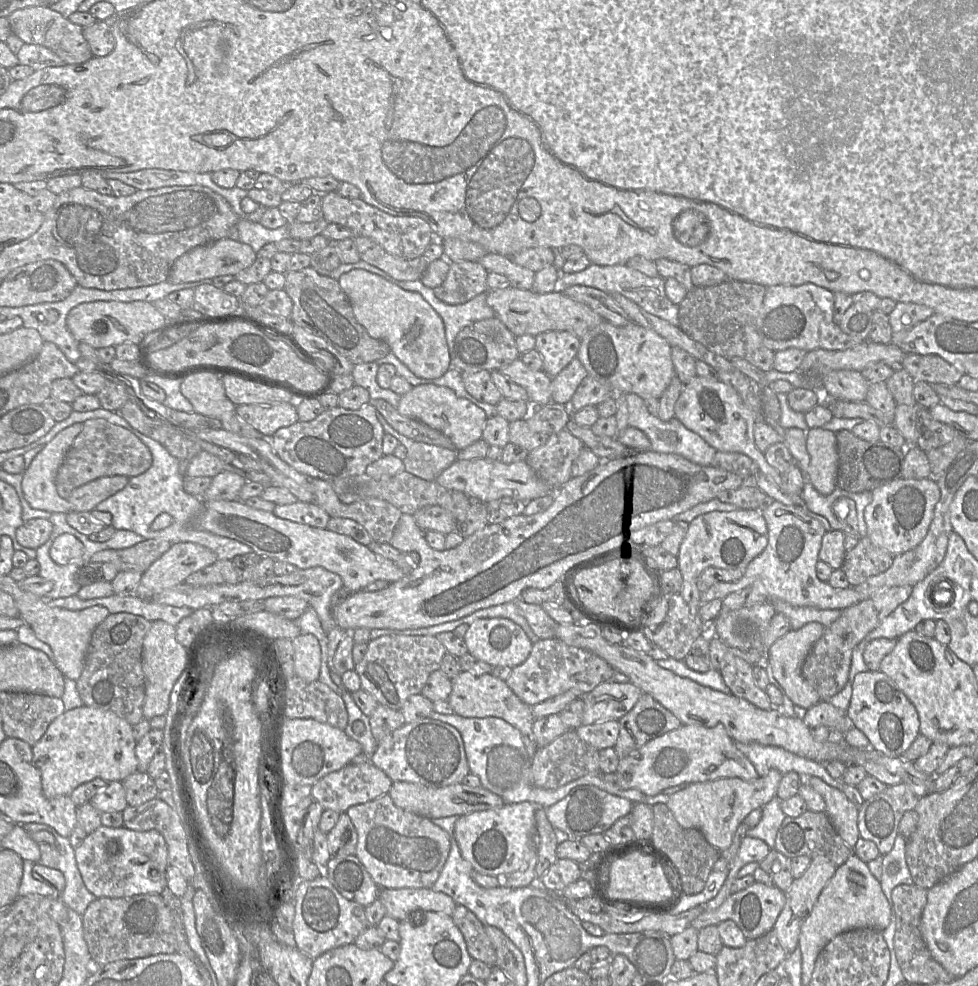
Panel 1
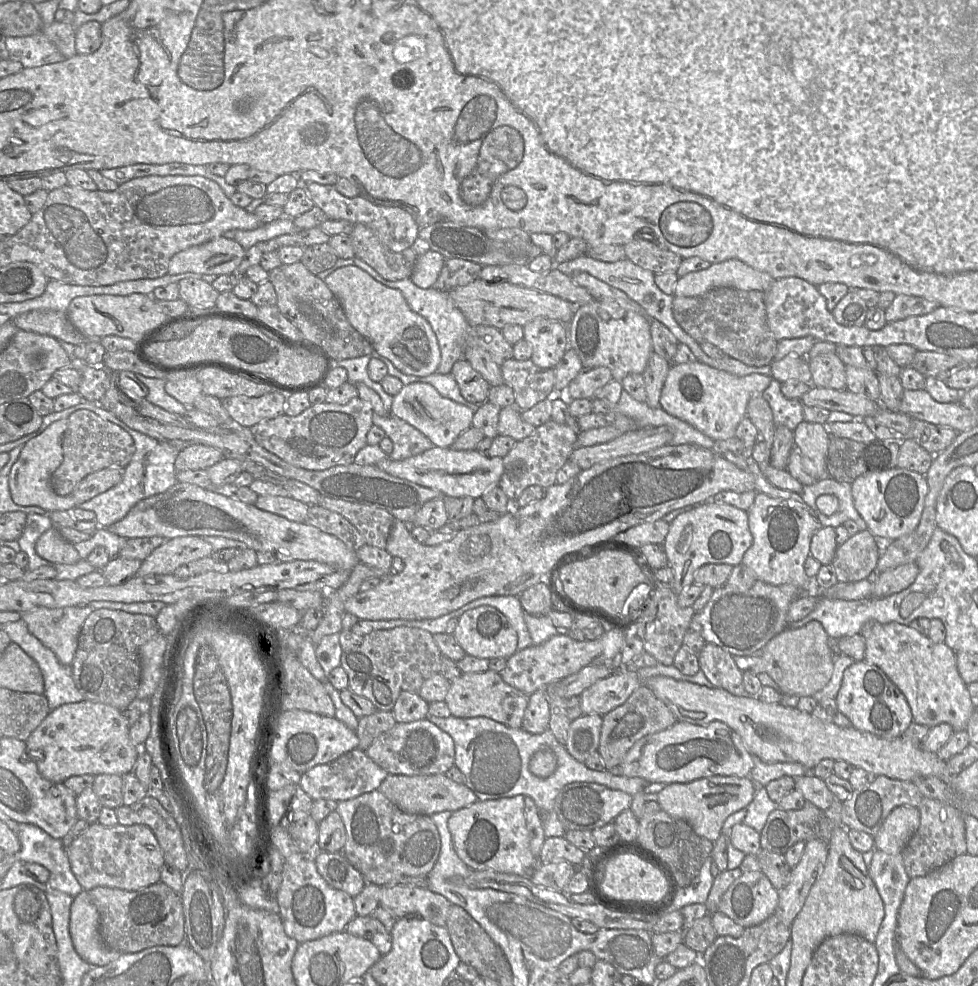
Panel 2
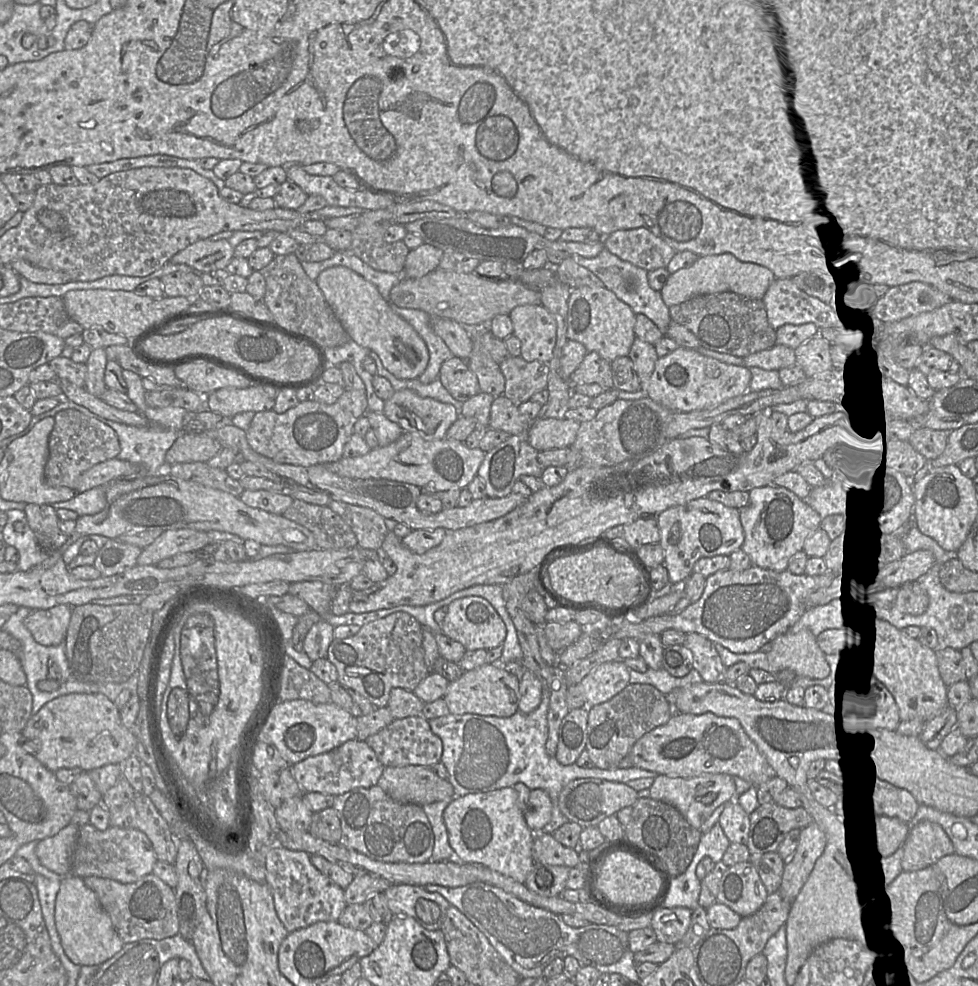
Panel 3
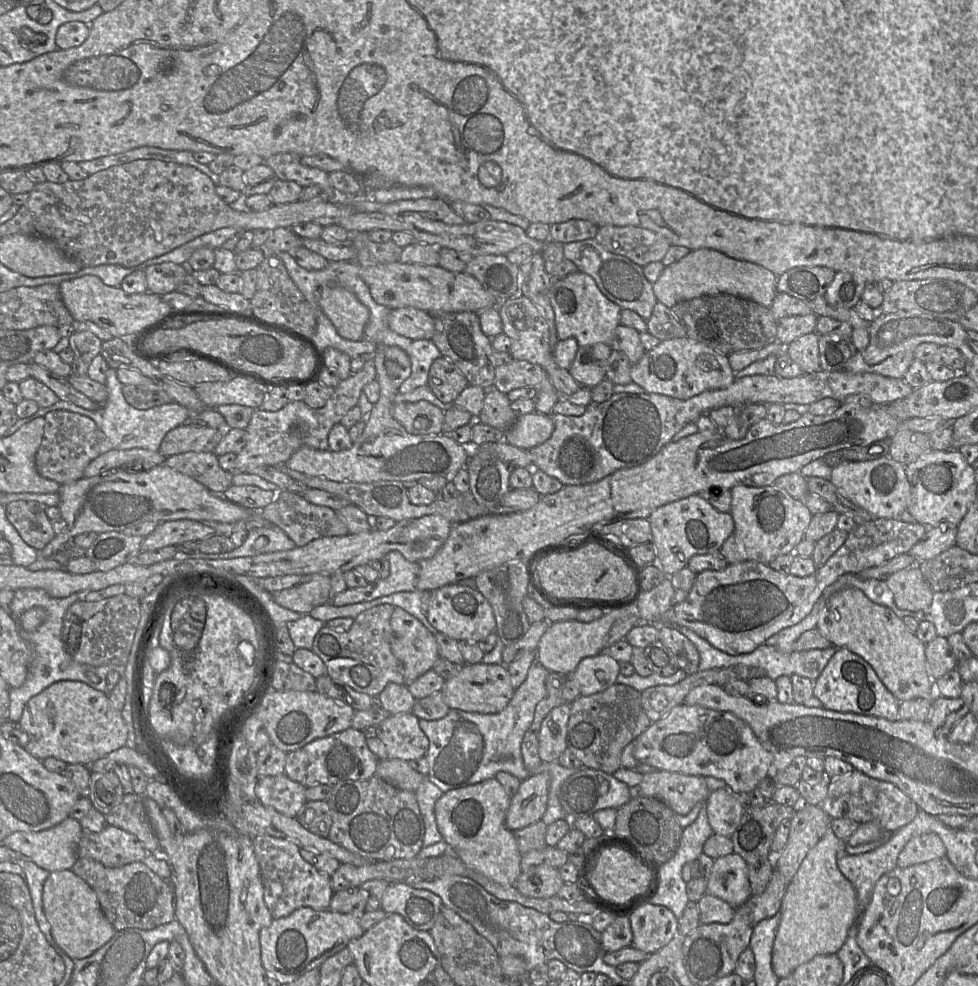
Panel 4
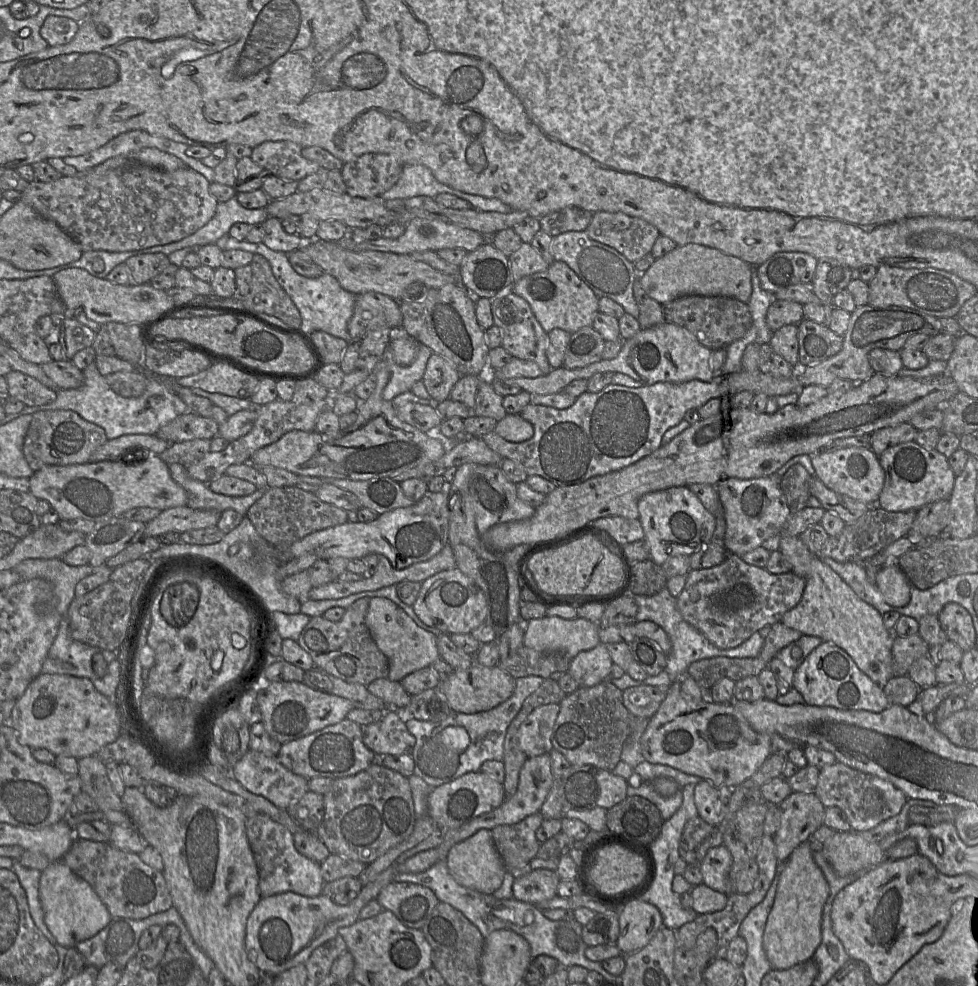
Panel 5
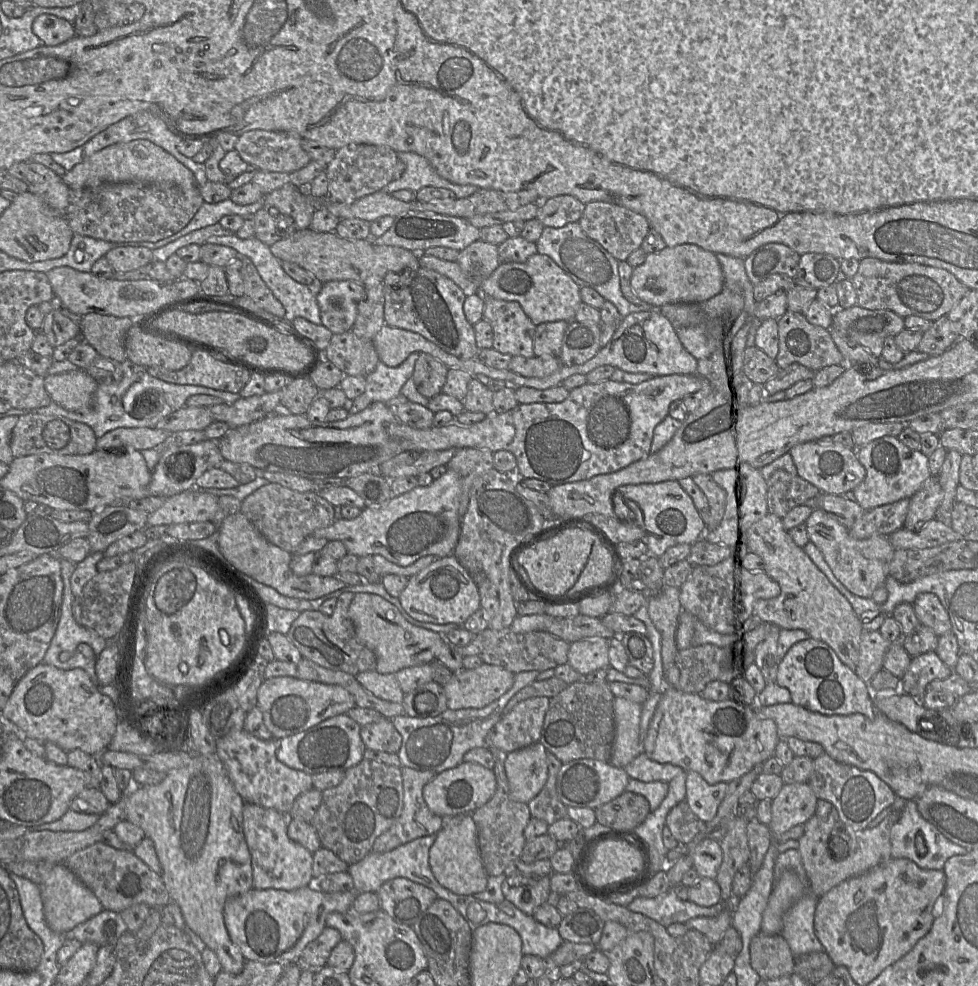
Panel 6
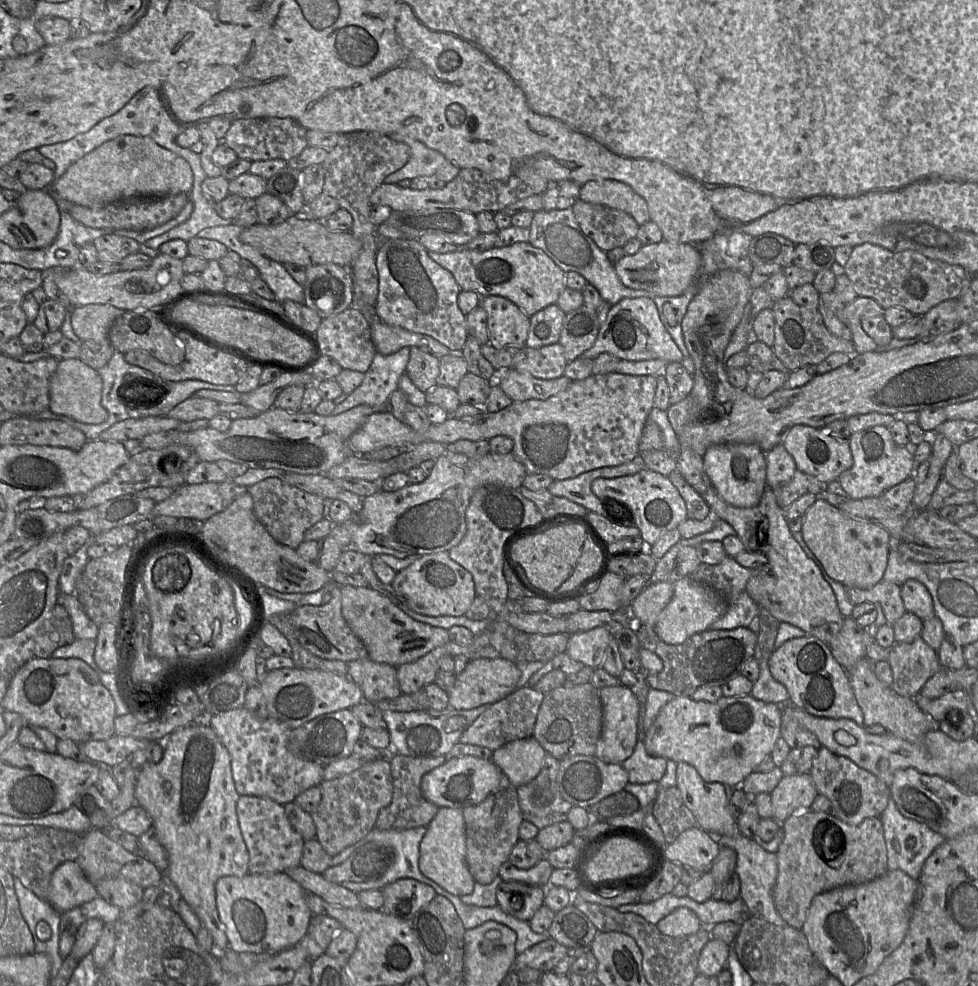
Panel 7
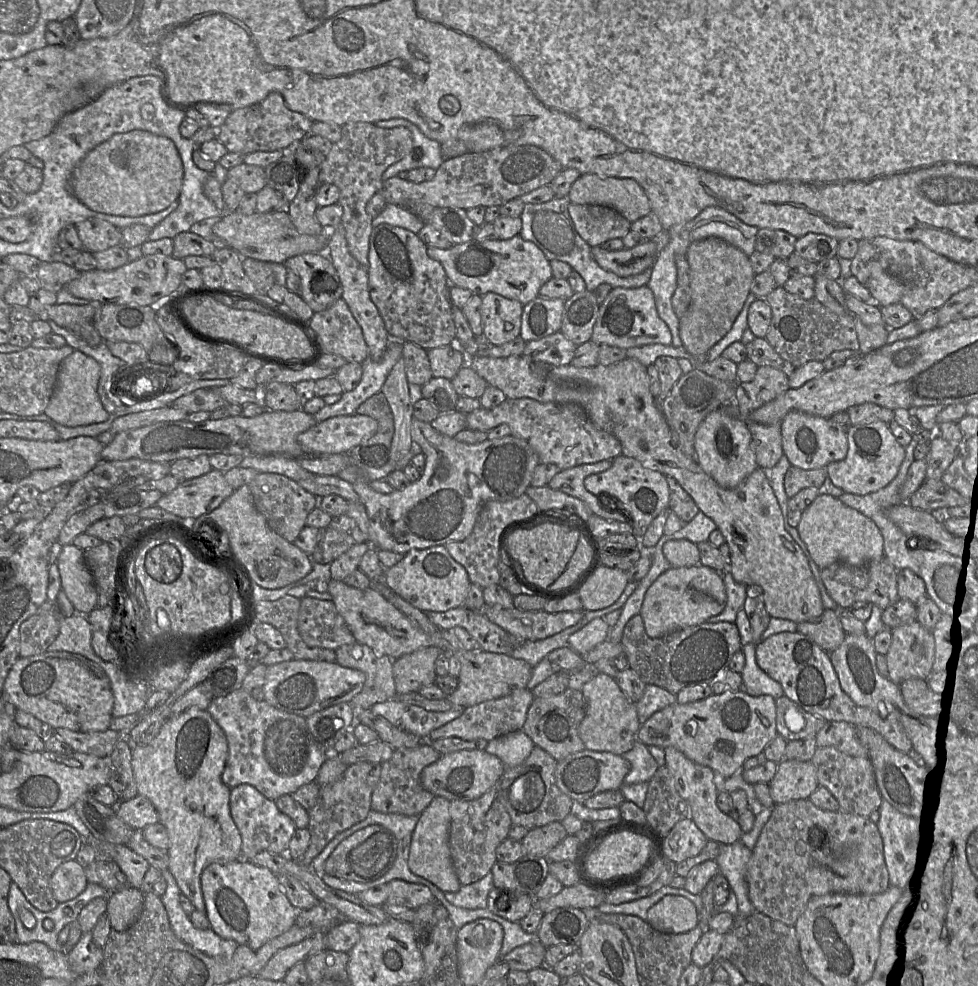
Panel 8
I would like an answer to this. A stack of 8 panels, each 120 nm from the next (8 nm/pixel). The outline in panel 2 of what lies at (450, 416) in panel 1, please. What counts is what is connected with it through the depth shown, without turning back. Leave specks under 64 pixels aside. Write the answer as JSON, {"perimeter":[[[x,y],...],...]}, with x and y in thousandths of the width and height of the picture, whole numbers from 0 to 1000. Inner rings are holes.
{"perimeter":[[[421,388],[412,391],[402,403],[400,421],[414,427],[434,440],[444,452],[459,454],[466,444],[483,432],[485,417],[450,401],[440,389]]]}

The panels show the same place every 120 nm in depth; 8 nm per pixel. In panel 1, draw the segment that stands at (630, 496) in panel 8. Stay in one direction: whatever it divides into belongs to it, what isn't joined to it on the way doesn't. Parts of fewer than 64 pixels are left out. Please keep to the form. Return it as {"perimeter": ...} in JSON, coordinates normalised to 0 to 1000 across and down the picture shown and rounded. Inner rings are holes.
{"perimeter":[[[754,516],[747,519],[725,519],[715,522],[703,531],[703,538],[697,549],[694,561],[692,563],[692,576],[697,583],[696,605],[703,613],[707,623],[714,622],[717,613],[716,601],[713,597],[713,587],[719,578],[725,575],[744,577],[744,578],[761,578],[764,573],[773,566],[784,554],[785,538],[784,531],[777,517]]]}

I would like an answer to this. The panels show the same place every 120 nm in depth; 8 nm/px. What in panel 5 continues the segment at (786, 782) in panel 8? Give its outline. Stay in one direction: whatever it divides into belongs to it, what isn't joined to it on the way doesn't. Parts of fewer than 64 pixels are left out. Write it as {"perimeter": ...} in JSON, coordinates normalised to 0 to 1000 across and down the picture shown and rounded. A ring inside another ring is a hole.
{"perimeter":[[[810,803],[797,816],[798,838],[790,848],[792,868],[796,875],[802,875],[809,865],[836,842],[843,833],[844,818],[832,804]]]}

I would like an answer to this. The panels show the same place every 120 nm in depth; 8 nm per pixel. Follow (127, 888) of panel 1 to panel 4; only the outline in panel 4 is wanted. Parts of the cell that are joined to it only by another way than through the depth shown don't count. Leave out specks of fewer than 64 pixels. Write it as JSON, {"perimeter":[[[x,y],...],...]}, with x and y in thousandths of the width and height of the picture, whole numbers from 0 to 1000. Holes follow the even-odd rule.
{"perimeter":[[[112,837],[103,844],[85,843],[80,858],[80,870],[91,870],[112,880],[146,874],[151,866],[138,847]]]}

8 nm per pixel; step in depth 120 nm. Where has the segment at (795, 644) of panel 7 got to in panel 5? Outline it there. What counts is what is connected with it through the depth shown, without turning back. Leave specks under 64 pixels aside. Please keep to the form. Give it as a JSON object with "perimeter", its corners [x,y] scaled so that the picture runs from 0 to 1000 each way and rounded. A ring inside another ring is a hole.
{"perimeter":[[[847,650],[835,655],[812,680],[811,698],[819,703],[823,714],[831,716],[900,723],[911,715],[903,698],[881,682],[865,660]]]}

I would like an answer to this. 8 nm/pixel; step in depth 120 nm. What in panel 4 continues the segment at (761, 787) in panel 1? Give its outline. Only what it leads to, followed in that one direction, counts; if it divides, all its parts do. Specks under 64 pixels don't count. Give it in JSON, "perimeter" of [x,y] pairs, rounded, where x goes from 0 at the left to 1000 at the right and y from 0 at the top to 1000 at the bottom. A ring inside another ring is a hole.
{"perimeter":[[[678,781],[657,785],[653,798],[658,808],[676,811],[694,827],[702,827],[714,814],[722,813],[727,803],[719,787]]]}

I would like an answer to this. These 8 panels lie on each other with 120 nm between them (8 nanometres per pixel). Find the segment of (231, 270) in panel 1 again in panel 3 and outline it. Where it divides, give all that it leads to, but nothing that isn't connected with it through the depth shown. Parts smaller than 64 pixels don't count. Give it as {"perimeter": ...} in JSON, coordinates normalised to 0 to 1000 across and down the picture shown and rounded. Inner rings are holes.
{"perimeter":[[[203,243],[179,258],[174,266],[190,268],[201,277],[230,274],[239,261],[239,251],[233,243]]]}

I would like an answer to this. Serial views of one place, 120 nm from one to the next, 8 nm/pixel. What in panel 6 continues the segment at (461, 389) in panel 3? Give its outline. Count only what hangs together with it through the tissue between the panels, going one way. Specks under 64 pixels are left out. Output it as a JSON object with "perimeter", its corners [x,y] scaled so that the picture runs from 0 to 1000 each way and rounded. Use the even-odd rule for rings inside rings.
{"perimeter":[[[428,358],[421,385],[429,400],[441,405],[452,398],[458,372],[437,358]]]}

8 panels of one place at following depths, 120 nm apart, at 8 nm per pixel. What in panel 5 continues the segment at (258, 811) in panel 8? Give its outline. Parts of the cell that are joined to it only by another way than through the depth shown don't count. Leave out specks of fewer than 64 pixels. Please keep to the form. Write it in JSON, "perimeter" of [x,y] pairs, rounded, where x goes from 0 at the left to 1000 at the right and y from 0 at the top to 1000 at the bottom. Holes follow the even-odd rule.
{"perimeter":[[[264,826],[252,830],[252,846],[265,885],[264,901],[267,911],[301,905],[313,910],[328,908],[331,892],[327,876],[306,865],[300,853],[300,846],[276,829]]]}

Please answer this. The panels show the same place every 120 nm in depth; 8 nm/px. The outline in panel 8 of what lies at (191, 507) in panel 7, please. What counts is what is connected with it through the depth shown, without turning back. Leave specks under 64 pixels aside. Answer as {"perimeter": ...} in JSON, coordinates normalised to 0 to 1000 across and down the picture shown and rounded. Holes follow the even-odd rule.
{"perimeter":[[[217,476],[209,482],[186,488],[178,497],[167,501],[160,512],[176,521],[195,528],[221,516],[238,499],[239,496],[231,488],[229,480]]]}

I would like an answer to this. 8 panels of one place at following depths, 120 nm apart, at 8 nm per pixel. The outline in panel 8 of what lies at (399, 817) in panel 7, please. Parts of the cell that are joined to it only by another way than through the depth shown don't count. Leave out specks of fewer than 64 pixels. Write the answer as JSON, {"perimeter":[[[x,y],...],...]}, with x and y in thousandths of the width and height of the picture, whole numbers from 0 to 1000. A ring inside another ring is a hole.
{"perimeter":[[[431,753],[424,759],[403,761],[400,768],[390,774],[389,790],[380,803],[379,820],[390,825],[429,827],[445,808],[431,797],[429,785],[436,777],[446,773],[451,767],[439,753]]]}

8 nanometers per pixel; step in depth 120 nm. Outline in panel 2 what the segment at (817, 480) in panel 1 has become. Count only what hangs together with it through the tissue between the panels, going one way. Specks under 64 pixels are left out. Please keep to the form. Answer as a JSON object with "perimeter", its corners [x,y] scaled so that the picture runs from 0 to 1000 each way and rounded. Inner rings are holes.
{"perimeter":[[[821,427],[811,437],[813,454],[832,470],[836,487],[847,483],[846,460],[850,442],[843,431]]]}

